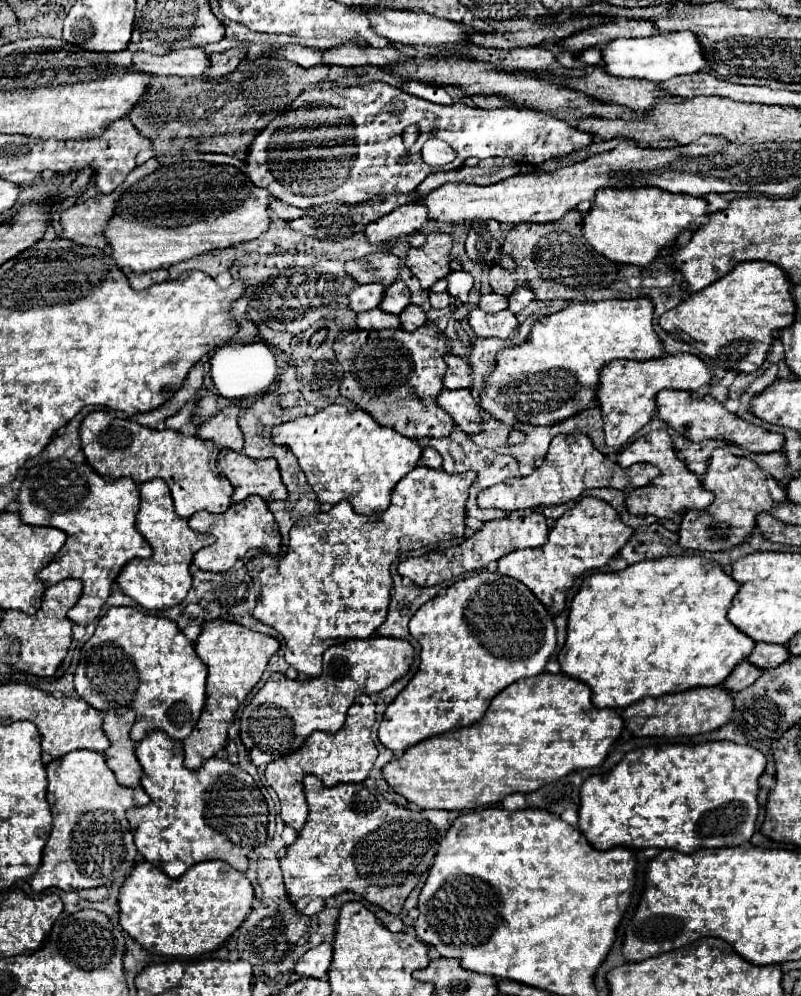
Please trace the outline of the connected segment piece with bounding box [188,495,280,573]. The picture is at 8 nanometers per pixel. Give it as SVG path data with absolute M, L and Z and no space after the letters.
M258 495L246 497L242 503L232 503L226 513L216 515L216 513L208 513L208 511L198 511L188 519L188 525L198 533L210 533L216 537L214 545L200 549L194 555L194 565L198 565L202 571L224 573L238 559L242 559L246 555L246 551L252 547L262 549L262 551L272 553L272 555L276 555L280 551L280 535L278 535L274 515L270 513L268 503Z

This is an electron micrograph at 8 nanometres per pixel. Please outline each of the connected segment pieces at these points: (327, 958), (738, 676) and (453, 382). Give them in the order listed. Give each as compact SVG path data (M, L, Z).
M320 943L318 947L306 951L302 959L298 959L298 963L294 965L294 973L298 977L326 979L330 963L332 963L332 943Z
M742 661L742 663L738 663L736 671L732 671L732 673L726 677L726 681L722 683L722 687L724 687L726 691L730 691L730 693L742 691L742 689L750 687L750 685L760 677L760 673L762 673L762 671L760 671L758 667Z
M446 355L448 373L442 379L444 389L468 389L470 387L470 365L456 355Z

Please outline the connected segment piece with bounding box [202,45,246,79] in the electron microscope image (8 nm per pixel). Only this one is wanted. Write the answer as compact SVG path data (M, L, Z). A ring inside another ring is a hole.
M240 45L234 47L234 49L228 49L224 53L218 53L218 55L212 55L210 57L210 67L206 69L206 75L202 75L204 79L220 79L222 75L230 75L238 63L244 59L246 55L246 49L242 49Z

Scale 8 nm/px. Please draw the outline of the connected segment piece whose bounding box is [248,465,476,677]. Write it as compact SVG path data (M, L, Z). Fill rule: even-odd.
M418 465L414 467L396 487L394 487L394 493L392 493L392 501L390 501L390 507L380 513L380 515L370 515L370 517L364 517L364 515L358 515L352 511L350 503L346 501L340 501L338 505L334 505L328 513L314 513L314 515L308 515L306 519L298 519L298 523L294 523L294 527L290 529L290 543L288 543L288 553L284 557L268 557L266 553L258 553L256 557L252 557L248 561L248 571L252 573L252 579L256 579L260 583L260 597L258 597L258 605L254 609L254 617L270 627L274 627L286 641L286 661L288 665L292 665L298 673L304 673L308 677L318 677L320 675L320 661L322 661L322 653L332 647L332 645L338 645L338 643L344 643L348 639L368 639L376 633L376 629L384 623L386 619L386 611L388 611L388 603L390 603L390 591L392 591L392 577L390 577L390 563L402 555L402 553L408 553L412 549L420 549L422 545L430 545L430 543L436 543L436 541L448 541L448 539L454 539L454 537L462 537L464 535L464 517L466 517L466 499L468 499L468 489L470 485L474 483L476 479L476 473L474 471L466 471L462 475L448 475L444 469L430 469L430 467L424 467L424 465Z

